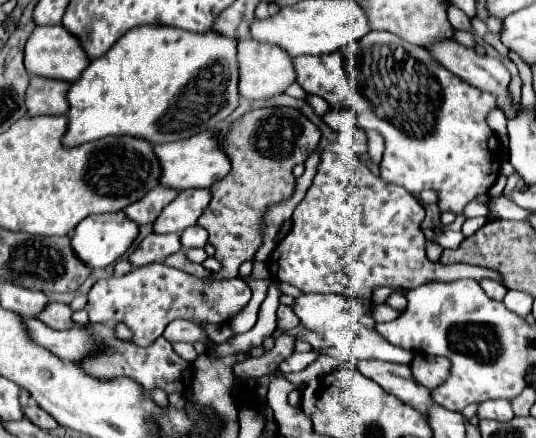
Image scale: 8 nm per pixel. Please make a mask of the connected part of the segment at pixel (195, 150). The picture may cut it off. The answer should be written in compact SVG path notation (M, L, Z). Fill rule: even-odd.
M203 132L179 142L155 146L155 156L159 158L161 164L159 184L173 190L187 190L187 188L209 188L213 182L221 180L231 170L231 164L227 156L219 150L219 142L215 138L217 138L215 132Z

